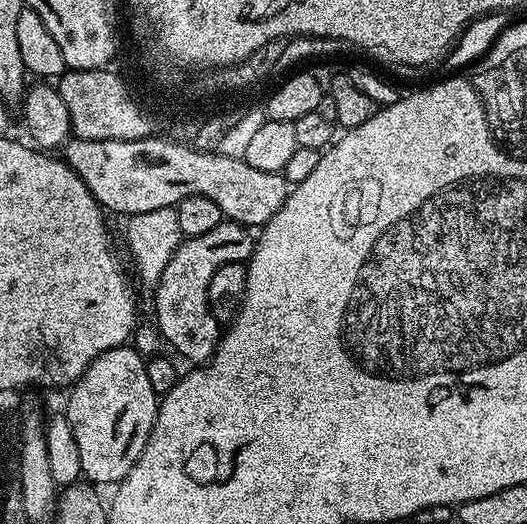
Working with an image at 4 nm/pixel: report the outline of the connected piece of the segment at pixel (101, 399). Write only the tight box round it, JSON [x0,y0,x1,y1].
[66,344,158,484]

